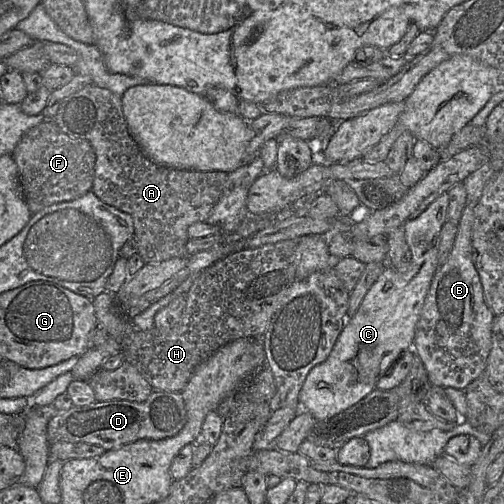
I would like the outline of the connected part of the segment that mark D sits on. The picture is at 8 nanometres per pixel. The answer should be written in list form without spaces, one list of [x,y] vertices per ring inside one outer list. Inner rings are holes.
[[[154,390],[144,402],[129,400],[108,400],[94,402],[87,406],[74,406],[64,412],[54,412],[48,423],[47,439],[49,446],[53,443],[83,442],[101,446],[106,451],[139,439],[159,440],[176,435],[186,424],[187,412],[181,392]]]

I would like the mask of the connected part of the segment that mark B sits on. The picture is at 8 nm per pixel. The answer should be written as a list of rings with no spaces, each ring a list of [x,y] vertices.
[[[477,202],[468,203],[446,262],[436,271],[415,328],[412,349],[428,373],[431,385],[464,390],[485,371],[492,347],[495,315],[485,302],[479,274],[473,262],[472,228]]]

